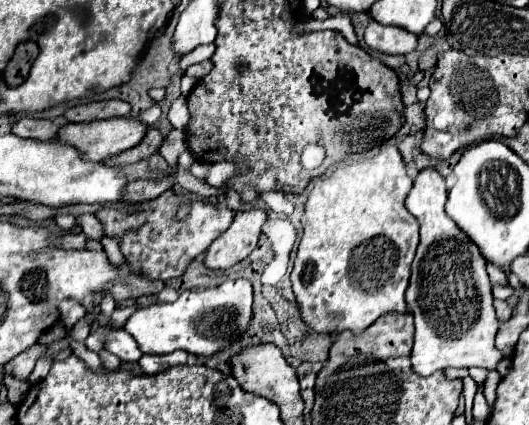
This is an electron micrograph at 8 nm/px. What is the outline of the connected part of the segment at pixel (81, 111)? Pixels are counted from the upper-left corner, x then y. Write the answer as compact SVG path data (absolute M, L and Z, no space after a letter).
M104 100L104 102L90 102L82 106L74 106L66 110L64 118L68 122L92 122L92 120L106 120L106 118L118 118L128 116L130 104L124 100Z

